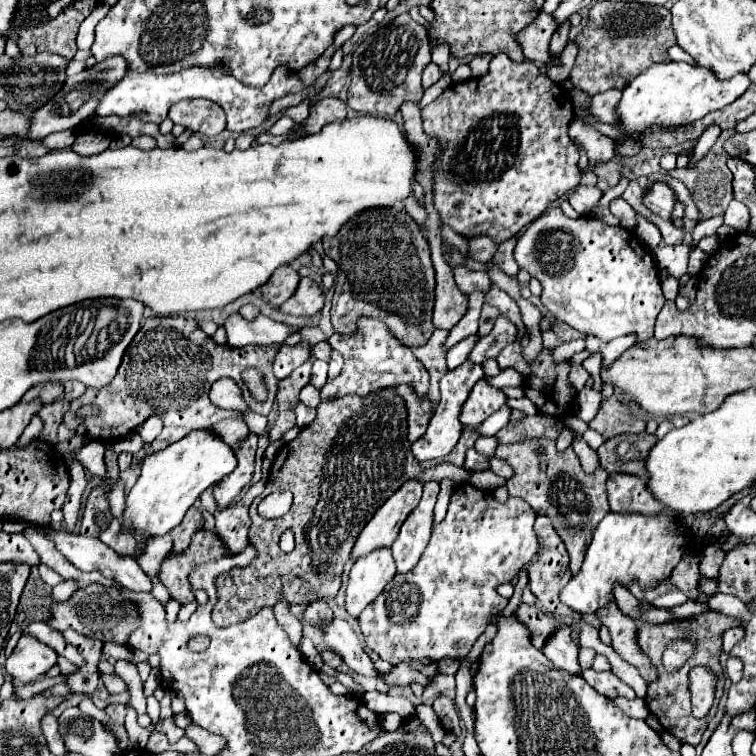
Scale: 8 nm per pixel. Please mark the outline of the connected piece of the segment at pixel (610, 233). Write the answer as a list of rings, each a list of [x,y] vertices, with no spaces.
[[[559,206],[533,220],[519,236],[515,260],[537,278],[545,290],[541,302],[559,320],[603,342],[635,332],[639,342],[653,336],[653,324],[665,304],[657,266],[647,248],[637,246],[635,234],[609,226],[593,216],[569,218]]]

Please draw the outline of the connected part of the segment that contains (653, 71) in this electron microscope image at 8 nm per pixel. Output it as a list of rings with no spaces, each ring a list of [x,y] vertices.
[[[659,62],[649,66],[645,72],[635,76],[631,84],[625,86],[623,98],[619,102],[619,122],[621,130],[627,136],[625,144],[617,144],[617,156],[627,158],[635,156],[641,146],[631,144],[631,134],[643,134],[649,126],[685,126],[703,118],[711,110],[719,110],[731,102],[735,102],[747,88],[751,80],[747,74],[739,72],[729,80],[719,80],[715,72],[705,66],[689,64],[689,62]]]

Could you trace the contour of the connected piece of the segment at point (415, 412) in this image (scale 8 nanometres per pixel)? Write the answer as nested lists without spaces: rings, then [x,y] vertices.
[[[407,384],[397,386],[395,390],[405,400],[407,424],[409,424],[409,440],[415,442],[427,430],[427,424],[429,424],[429,418],[431,418],[431,404],[429,404],[427,398],[425,400],[419,400],[415,396],[415,392],[411,392],[411,388],[407,388]]]

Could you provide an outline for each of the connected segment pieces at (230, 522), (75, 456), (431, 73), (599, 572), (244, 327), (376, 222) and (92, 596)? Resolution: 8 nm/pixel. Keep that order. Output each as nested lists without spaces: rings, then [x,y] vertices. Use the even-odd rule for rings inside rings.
[[[262,478],[260,481],[252,485],[242,501],[238,501],[233,505],[220,509],[213,500],[213,490],[215,486],[207,488],[201,496],[201,504],[207,512],[211,512],[217,520],[217,534],[223,540],[223,544],[231,550],[231,552],[241,552],[247,546],[247,532],[251,525],[249,517],[249,508],[253,500],[260,496],[265,489],[264,484],[268,478]]]
[[[97,440],[87,442],[77,452],[65,452],[63,458],[67,462],[71,462],[71,460],[81,462],[91,474],[97,474],[97,476],[101,476],[101,480],[105,480],[105,462],[103,462],[103,444],[101,442],[97,442]]]
[[[429,62],[423,70],[423,88],[429,88],[433,82],[441,78],[441,68],[435,62]]]
[[[609,512],[595,528],[593,540],[587,548],[585,562],[577,576],[563,588],[561,600],[569,608],[581,614],[593,614],[597,608],[607,604],[613,594],[613,582],[629,586],[633,578],[639,580],[641,588],[653,588],[661,580],[671,576],[671,570],[679,564],[687,552],[691,530],[675,528],[677,520],[667,514],[645,516],[645,514],[619,514]]]
[[[233,314],[225,322],[225,330],[227,330],[227,344],[235,346],[235,348],[243,348],[247,344],[281,346],[281,344],[285,344],[285,340],[291,334],[297,334],[301,328],[283,324],[283,322],[275,322],[263,314],[257,316],[253,322],[247,322],[241,314]]]
[[[373,208],[371,212],[363,212],[363,216],[359,216],[359,220],[353,220],[353,224],[347,224],[347,228],[343,228],[343,232],[335,236],[335,240],[323,240],[323,246],[325,254],[337,262],[335,294],[331,308],[331,322],[335,332],[355,334],[357,322],[361,318],[379,318],[405,346],[417,348],[427,344],[435,330],[431,322],[435,300],[435,270],[431,264],[429,244],[421,228],[405,210]]]
[[[89,584],[85,588],[79,588],[69,600],[53,604],[51,612],[53,612],[53,618],[49,620],[51,628],[61,630],[61,632],[67,628],[73,628],[75,632],[95,638],[103,644],[105,642],[127,644],[131,632],[137,630],[141,624],[139,608],[131,600],[125,600],[119,588],[105,588],[101,584]]]

